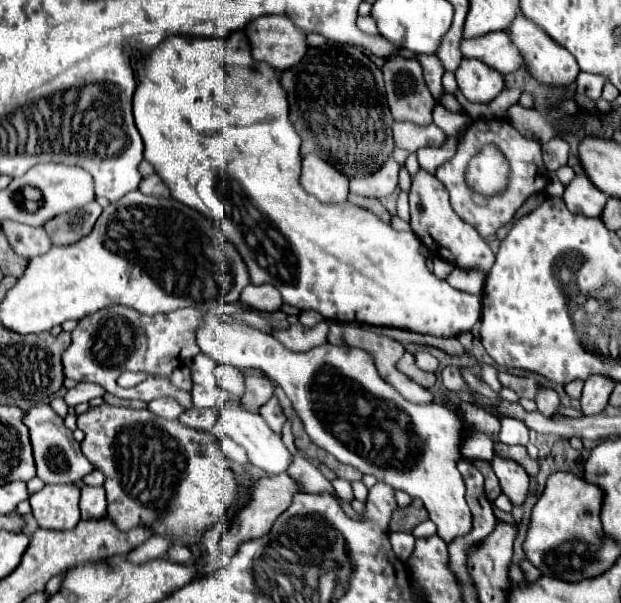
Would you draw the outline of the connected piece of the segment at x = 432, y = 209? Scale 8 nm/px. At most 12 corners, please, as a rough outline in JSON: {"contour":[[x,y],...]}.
{"contour":[[412,176],[410,224],[456,268],[494,264],[484,238],[452,210],[440,180]]}

